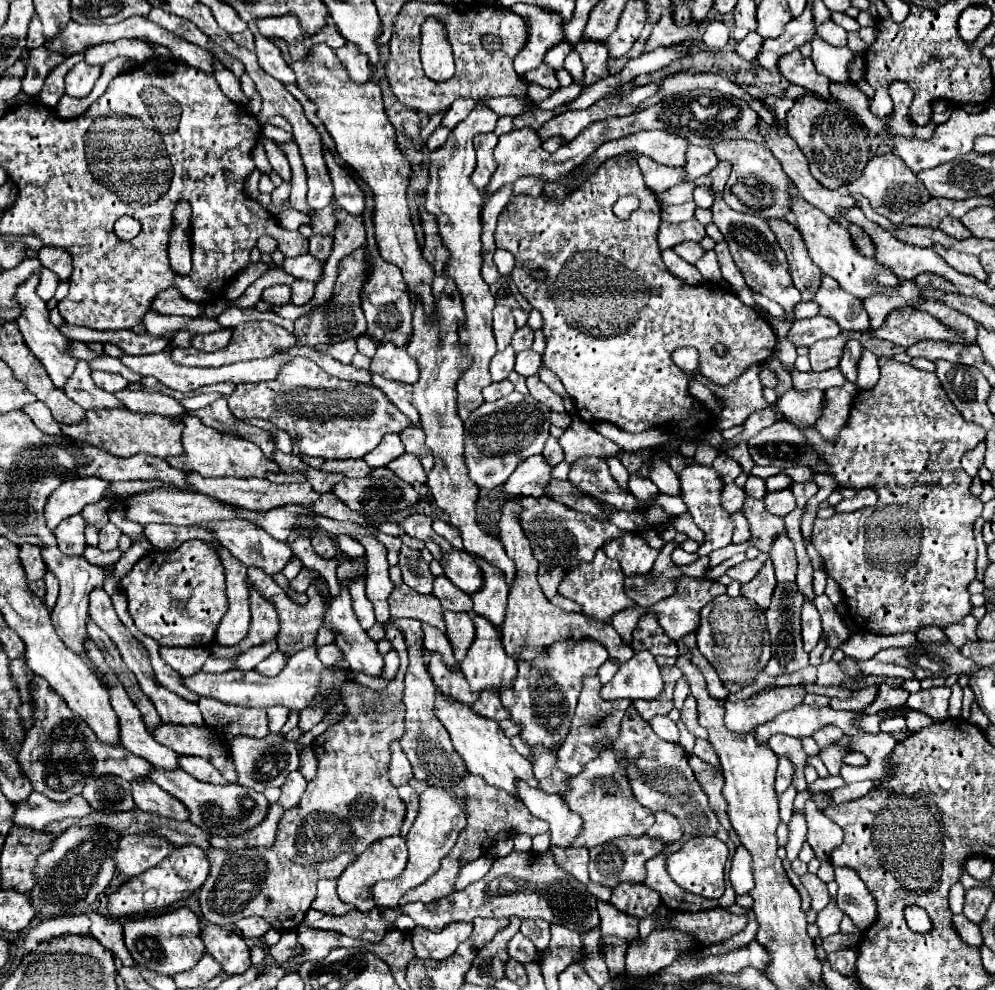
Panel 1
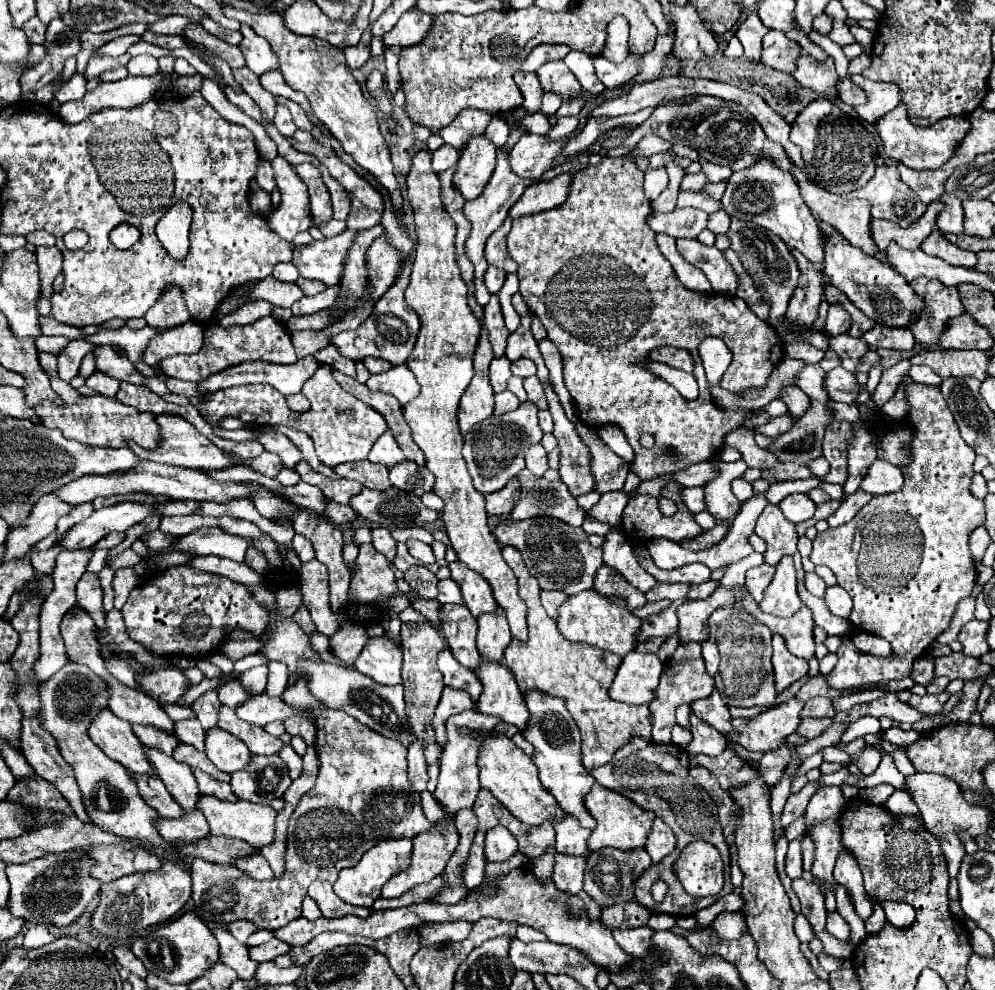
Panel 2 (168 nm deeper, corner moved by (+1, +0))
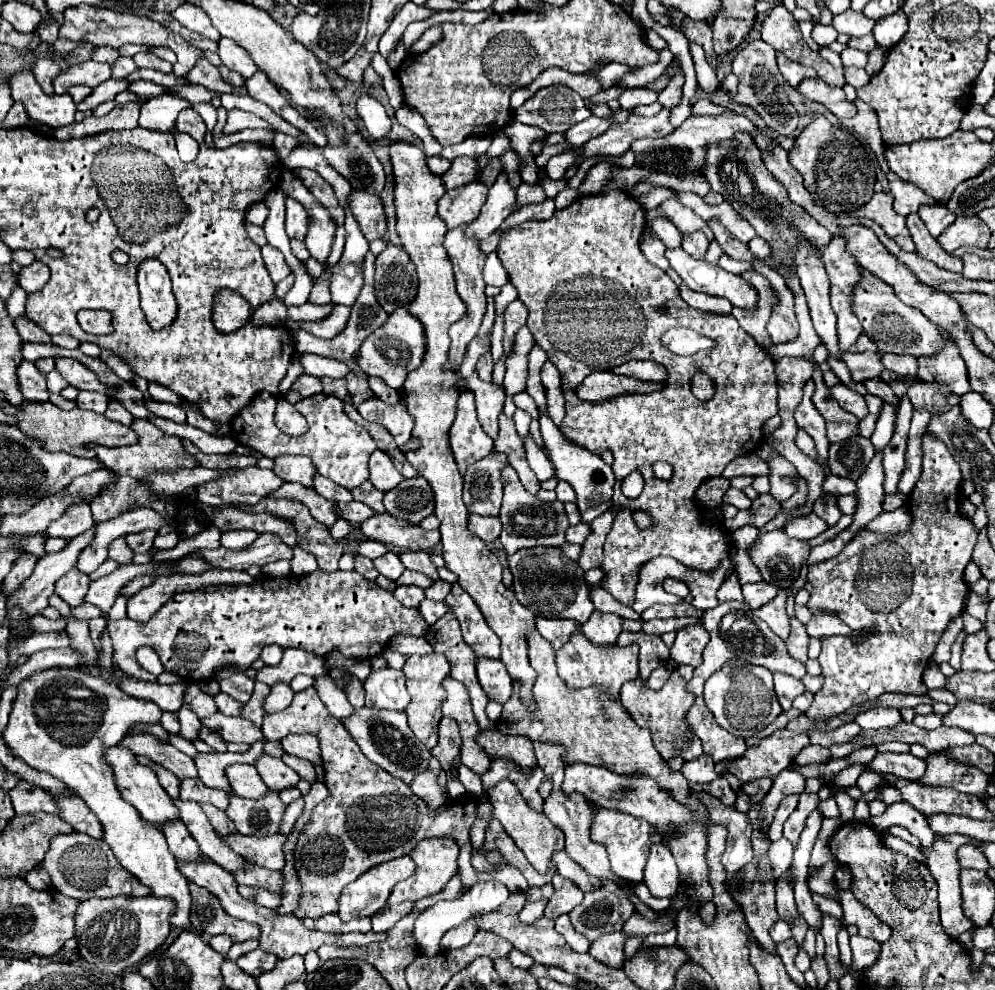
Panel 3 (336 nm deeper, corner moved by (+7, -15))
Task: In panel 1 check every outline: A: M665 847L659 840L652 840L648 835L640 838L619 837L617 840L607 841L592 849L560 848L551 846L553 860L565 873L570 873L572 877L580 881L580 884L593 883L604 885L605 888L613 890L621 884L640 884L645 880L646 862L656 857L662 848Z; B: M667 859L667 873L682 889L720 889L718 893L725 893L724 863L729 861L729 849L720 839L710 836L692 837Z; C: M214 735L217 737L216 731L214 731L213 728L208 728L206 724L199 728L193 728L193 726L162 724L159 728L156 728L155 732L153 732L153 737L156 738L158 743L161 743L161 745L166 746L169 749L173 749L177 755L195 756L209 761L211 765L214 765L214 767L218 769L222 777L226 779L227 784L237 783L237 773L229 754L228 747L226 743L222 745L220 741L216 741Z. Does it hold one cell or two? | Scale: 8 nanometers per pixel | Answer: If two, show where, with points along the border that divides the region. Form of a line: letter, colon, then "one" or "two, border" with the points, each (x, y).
A: two, border (589, 850), (587, 867), (589, 880)
B: one
C: one

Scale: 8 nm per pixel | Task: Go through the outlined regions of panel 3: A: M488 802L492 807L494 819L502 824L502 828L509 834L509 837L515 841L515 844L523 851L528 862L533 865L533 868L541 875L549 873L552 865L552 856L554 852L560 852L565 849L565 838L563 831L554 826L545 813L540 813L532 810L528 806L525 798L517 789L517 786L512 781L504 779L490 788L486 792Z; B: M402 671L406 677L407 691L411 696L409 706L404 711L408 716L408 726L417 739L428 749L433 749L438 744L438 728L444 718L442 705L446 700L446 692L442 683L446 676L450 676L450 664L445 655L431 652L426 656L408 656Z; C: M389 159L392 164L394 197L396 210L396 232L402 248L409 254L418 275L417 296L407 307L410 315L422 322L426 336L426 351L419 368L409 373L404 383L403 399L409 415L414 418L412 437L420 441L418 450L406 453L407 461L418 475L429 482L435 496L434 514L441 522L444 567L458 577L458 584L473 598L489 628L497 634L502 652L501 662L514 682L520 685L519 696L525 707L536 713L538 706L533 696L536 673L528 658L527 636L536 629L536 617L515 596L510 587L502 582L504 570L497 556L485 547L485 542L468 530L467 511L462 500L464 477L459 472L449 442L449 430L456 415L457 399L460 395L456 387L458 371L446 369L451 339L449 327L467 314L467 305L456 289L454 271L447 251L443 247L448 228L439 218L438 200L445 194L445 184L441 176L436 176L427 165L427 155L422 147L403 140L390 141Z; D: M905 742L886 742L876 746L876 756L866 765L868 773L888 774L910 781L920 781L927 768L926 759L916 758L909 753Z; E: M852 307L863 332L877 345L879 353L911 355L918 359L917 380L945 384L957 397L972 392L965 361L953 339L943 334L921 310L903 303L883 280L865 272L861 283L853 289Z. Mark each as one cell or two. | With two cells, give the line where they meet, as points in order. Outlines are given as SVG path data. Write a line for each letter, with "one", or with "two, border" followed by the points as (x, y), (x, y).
A: one
B: one
C: one
D: two, border (908, 752), (892, 752), (876, 753)
E: two, border (945, 335), (945, 345), (939, 351), (933, 355), (917, 358)

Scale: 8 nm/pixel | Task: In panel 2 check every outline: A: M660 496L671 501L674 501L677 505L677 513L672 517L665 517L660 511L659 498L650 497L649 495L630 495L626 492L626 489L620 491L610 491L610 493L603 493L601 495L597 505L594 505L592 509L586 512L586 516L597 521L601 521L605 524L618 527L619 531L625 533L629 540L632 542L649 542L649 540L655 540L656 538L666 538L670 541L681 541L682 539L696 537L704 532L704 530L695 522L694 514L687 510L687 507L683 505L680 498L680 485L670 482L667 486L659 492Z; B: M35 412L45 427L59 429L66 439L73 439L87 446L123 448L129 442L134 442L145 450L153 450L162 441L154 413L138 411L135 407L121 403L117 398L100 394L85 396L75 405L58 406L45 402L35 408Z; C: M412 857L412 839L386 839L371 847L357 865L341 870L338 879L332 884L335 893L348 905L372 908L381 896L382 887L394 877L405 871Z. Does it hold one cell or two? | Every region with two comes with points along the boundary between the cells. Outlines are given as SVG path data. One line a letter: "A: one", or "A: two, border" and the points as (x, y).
A: two, border (632, 496), (622, 510), (618, 527)
B: one
C: one

